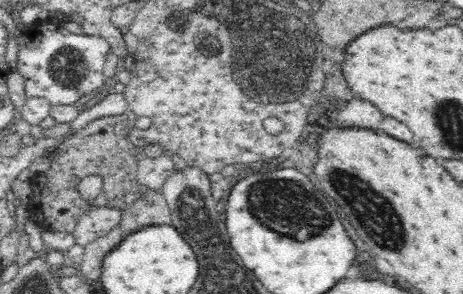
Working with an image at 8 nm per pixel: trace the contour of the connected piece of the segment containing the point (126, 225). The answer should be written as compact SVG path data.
M147 190L133 205L124 208L120 221L123 237L139 231L145 226L171 224L170 209L167 207L162 192Z

